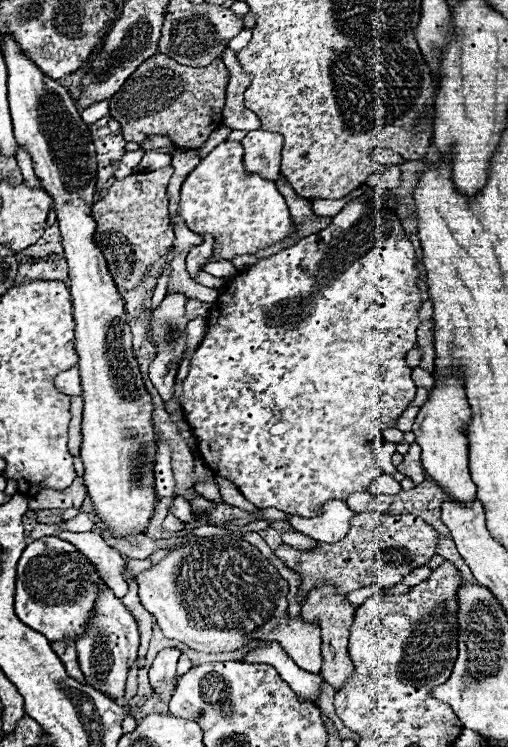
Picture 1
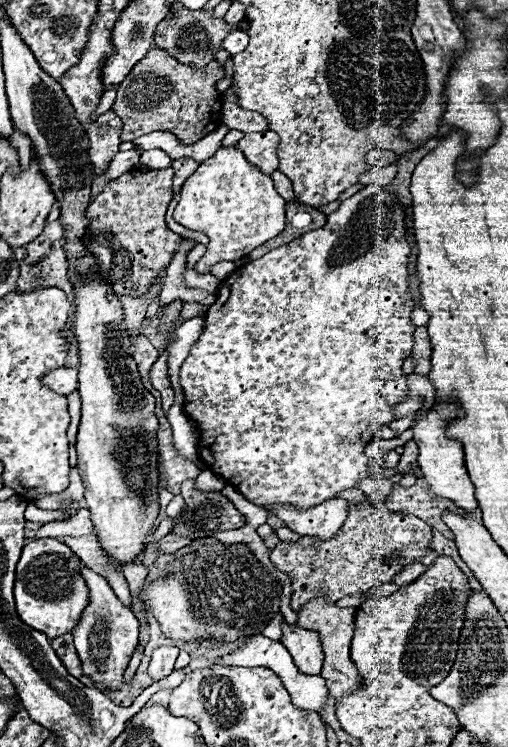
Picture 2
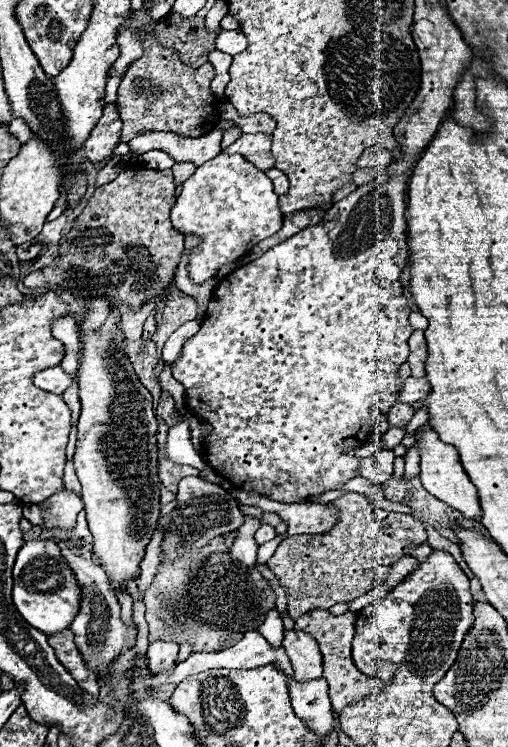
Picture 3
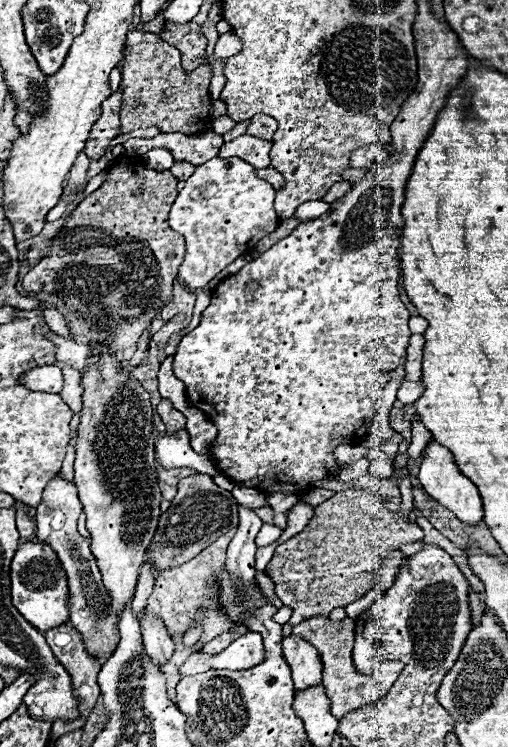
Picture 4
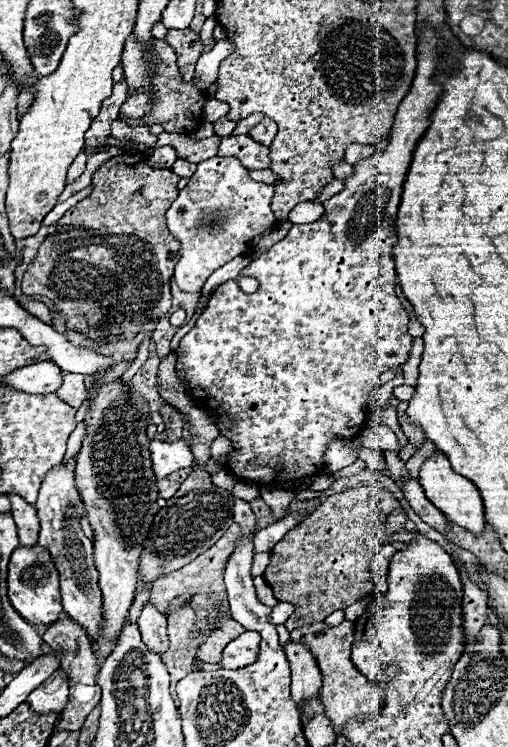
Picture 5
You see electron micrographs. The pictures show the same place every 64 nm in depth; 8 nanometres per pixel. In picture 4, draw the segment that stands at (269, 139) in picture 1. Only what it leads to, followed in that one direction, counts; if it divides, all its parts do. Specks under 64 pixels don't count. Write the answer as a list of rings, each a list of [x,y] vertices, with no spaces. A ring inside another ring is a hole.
[[[242,134],[226,144],[222,144],[220,154],[218,156],[240,156],[242,160],[248,160],[248,164],[252,164],[254,168],[268,168],[270,166],[270,142],[250,136],[250,134]]]

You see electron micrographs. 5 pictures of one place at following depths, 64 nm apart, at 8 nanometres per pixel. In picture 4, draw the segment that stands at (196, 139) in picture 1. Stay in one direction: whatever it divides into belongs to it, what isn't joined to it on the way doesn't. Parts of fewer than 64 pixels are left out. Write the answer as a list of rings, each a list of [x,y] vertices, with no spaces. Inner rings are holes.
[[[132,30],[126,38],[126,70],[122,68],[122,110],[120,122],[122,132],[132,132],[138,128],[158,126],[162,132],[182,132],[198,134],[210,126],[210,96],[208,84],[212,70],[208,66],[198,66],[192,74],[186,74],[180,66],[180,52],[168,42],[160,40],[158,34]]]

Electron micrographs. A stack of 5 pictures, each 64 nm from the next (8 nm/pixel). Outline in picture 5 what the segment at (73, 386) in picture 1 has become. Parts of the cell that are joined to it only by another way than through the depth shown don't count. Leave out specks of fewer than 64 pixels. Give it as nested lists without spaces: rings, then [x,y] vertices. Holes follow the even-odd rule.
[[[54,362],[28,364],[4,376],[4,384],[24,394],[52,394],[62,384],[62,370]]]

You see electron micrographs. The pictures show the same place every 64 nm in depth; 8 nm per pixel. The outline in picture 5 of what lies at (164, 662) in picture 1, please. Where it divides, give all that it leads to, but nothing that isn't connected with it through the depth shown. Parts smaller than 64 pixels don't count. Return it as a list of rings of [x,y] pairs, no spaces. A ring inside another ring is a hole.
[[[146,602],[142,614],[138,618],[138,628],[142,632],[144,644],[158,654],[168,650],[168,636],[166,636],[166,616],[156,610],[154,604]]]

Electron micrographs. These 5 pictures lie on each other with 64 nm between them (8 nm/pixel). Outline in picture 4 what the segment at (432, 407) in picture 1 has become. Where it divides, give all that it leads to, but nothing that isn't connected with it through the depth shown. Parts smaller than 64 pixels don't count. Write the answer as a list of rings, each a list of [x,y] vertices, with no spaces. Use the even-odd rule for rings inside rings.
[[[434,440],[428,442],[428,450],[424,454],[424,460],[422,460],[422,466],[420,466],[420,472],[418,472],[418,480],[422,484],[422,488],[426,490],[428,496],[432,496],[438,504],[442,504],[446,510],[454,512],[456,518],[464,524],[470,524],[470,526],[476,526],[482,522],[484,518],[484,512],[482,512],[482,500],[480,500],[480,494],[478,494],[478,488],[470,482],[470,478],[466,478],[454,464],[452,460],[452,452],[442,448],[440,444],[436,444]]]

